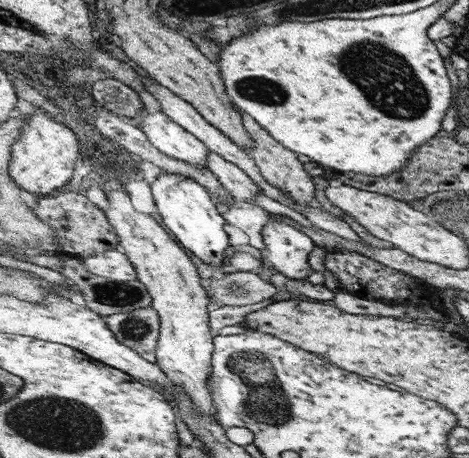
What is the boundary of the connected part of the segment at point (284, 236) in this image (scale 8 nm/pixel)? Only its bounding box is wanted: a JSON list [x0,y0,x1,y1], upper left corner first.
[261,213,316,280]

